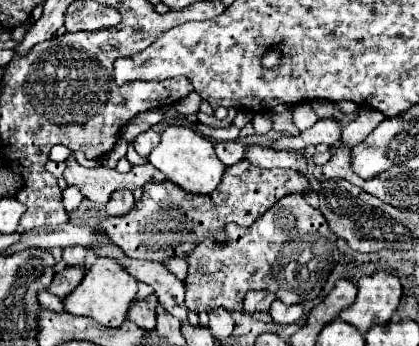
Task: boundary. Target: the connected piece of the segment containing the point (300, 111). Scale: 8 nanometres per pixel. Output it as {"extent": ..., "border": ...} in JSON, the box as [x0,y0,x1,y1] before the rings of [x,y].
{"extent":[292,103,318,131],"border":[[[300,103],[300,105],[296,105],[292,113],[294,113],[294,123],[296,123],[296,127],[298,127],[300,131],[312,127],[312,125],[318,121],[318,117],[316,117],[316,113],[312,111],[310,103]]]}

